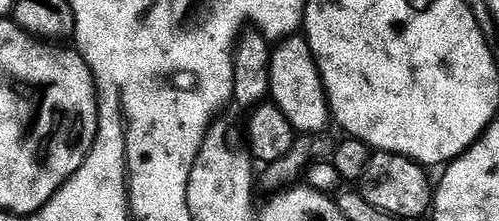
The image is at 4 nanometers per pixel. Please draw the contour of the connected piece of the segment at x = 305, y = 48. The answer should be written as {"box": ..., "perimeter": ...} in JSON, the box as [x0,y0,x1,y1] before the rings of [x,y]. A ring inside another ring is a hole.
{"box":[270,35,332,135],"perimeter":[[[291,35],[280,40],[271,54],[270,100],[289,119],[289,123],[303,135],[319,135],[332,120],[327,107],[327,92],[323,90],[323,80],[311,56],[311,46],[306,36]],[[279,45],[279,46],[278,46]]]}

